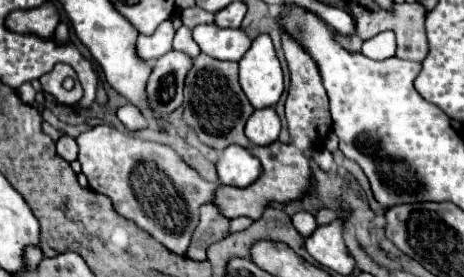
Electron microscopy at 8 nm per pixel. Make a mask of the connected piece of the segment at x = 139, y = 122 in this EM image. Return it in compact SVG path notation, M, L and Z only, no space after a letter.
M126 104L118 110L118 118L120 122L130 130L130 132L138 132L138 130L144 130L150 126L150 122L142 116L142 112L138 108L134 108L132 104Z

